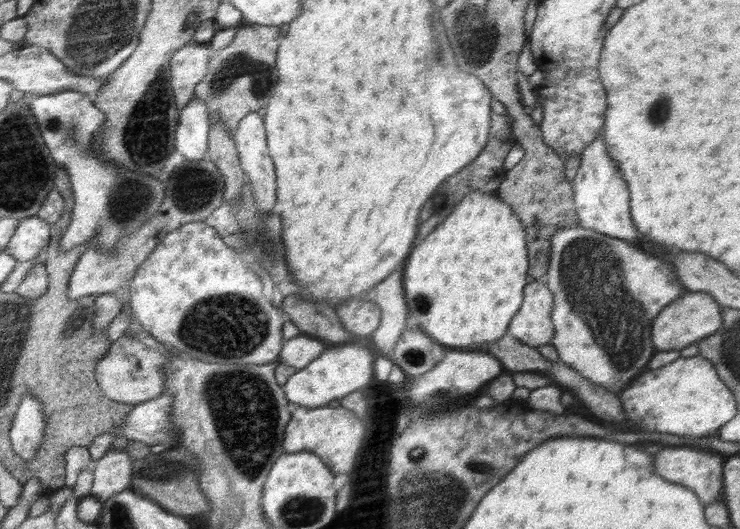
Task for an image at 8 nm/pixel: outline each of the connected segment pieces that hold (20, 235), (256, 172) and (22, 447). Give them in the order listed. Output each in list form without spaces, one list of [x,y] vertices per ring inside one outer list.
[[[37,216],[21,219],[6,250],[17,261],[32,260],[50,245],[51,224]]]
[[[252,112],[246,114],[233,132],[242,170],[250,182],[254,202],[262,214],[270,214],[276,204],[276,172],[272,158],[266,152],[266,132],[262,118]]]
[[[34,395],[23,398],[10,432],[15,454],[24,461],[34,458],[43,445],[47,424],[43,408]]]

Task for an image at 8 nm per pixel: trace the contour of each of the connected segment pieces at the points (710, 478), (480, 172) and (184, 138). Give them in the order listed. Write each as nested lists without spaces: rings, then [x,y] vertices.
[[[663,448],[652,456],[652,466],[662,478],[682,485],[696,493],[700,502],[711,505],[717,502],[719,494],[723,493],[723,463],[714,453],[704,449],[690,448]]]
[[[492,113],[490,122],[488,140],[486,141],[486,146],[479,152],[479,155],[471,163],[464,165],[457,173],[448,177],[446,181],[440,184],[438,190],[436,190],[436,206],[438,208],[418,228],[416,244],[420,244],[436,228],[436,224],[440,224],[452,212],[452,209],[455,208],[460,199],[463,199],[466,194],[472,192],[484,192],[488,194],[497,192],[504,174],[508,172],[503,168],[504,158],[506,158],[514,142],[511,136],[512,124],[508,122],[506,115]]]
[[[193,96],[179,112],[175,130],[175,149],[184,159],[199,161],[205,158],[210,125],[205,102]]]

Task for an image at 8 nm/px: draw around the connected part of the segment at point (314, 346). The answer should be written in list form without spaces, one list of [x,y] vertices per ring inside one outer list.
[[[300,334],[287,340],[278,356],[278,362],[300,370],[308,366],[324,352],[324,344],[319,339]]]

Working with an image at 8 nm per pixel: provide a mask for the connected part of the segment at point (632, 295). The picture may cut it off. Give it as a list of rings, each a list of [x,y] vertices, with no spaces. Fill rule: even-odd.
[[[561,227],[552,237],[551,259],[546,277],[553,294],[551,319],[555,328],[550,343],[557,350],[559,360],[571,366],[581,377],[618,394],[635,376],[646,370],[656,353],[650,336],[658,313],[685,292],[673,267],[641,248],[619,238],[579,227]]]

